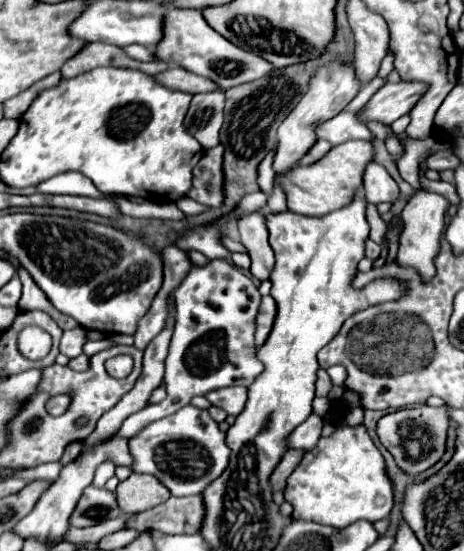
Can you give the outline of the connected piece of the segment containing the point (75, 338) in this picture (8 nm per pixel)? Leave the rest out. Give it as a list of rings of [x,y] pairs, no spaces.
[[[80,326],[74,328],[74,330],[66,330],[62,340],[60,340],[60,352],[66,354],[68,358],[80,356],[84,342],[86,342],[86,334],[84,334],[84,330]]]

